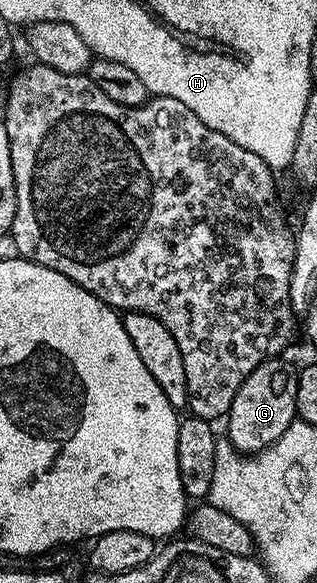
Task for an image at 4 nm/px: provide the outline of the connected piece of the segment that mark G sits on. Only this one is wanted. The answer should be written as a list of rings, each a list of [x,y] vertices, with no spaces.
[[[269,358],[258,365],[238,386],[234,402],[226,417],[228,432],[226,438],[241,454],[260,452],[268,448],[297,419],[296,399],[298,398],[298,372],[284,361],[284,358]]]

